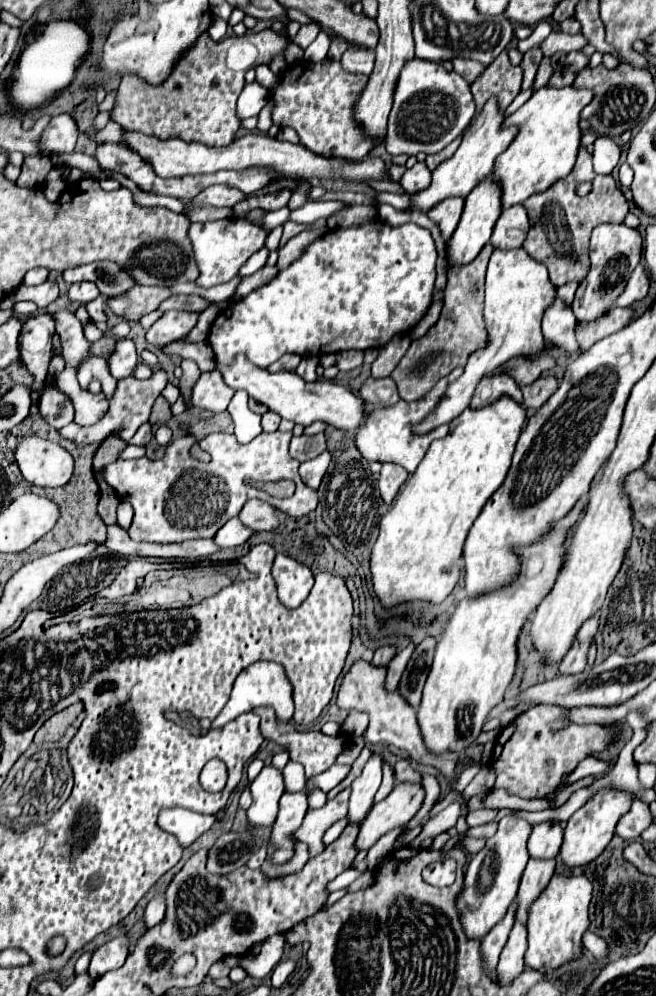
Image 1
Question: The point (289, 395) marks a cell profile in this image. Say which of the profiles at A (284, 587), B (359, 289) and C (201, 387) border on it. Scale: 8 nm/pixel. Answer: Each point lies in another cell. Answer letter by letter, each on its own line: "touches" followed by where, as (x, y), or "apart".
A: apart
B: touches (247, 360)
C: touches (224, 380)

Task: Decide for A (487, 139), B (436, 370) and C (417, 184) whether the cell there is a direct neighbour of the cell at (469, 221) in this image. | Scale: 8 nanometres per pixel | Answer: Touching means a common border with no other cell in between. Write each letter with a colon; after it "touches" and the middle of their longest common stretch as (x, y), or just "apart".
A: touches (476, 184)
B: touches (471, 261)
C: apart

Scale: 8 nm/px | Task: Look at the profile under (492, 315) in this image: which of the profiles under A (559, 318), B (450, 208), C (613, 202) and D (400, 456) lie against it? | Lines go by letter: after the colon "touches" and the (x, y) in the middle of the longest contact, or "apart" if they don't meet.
A: touches (541, 319)
B: apart
C: touches (542, 263)
D: touches (432, 409)

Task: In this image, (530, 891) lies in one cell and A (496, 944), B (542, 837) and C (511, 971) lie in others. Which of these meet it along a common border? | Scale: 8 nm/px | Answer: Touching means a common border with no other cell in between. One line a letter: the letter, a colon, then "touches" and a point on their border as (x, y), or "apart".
A: touches (516, 909)
B: touches (542, 858)
C: touches (520, 921)

